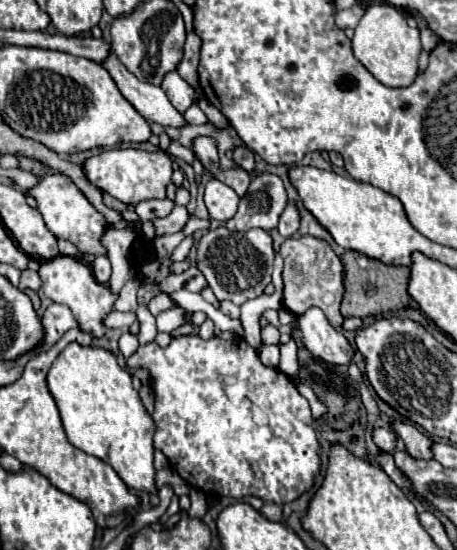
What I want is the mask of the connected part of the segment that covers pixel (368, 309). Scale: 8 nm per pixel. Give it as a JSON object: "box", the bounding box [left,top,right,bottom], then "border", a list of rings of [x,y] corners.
{"box":[341,253,411,317],"border":[[[347,253],[347,261],[345,255],[341,257],[343,267],[345,267],[345,299],[341,305],[341,315],[343,317],[369,317],[369,315],[379,315],[383,311],[397,311],[401,307],[409,307],[411,305],[411,297],[407,293],[407,285],[409,285],[409,275],[411,269],[409,267],[397,267],[395,265],[395,281],[391,275],[391,265],[385,263],[377,263],[371,261],[373,267],[363,269],[357,261],[349,261],[349,253]]]}

